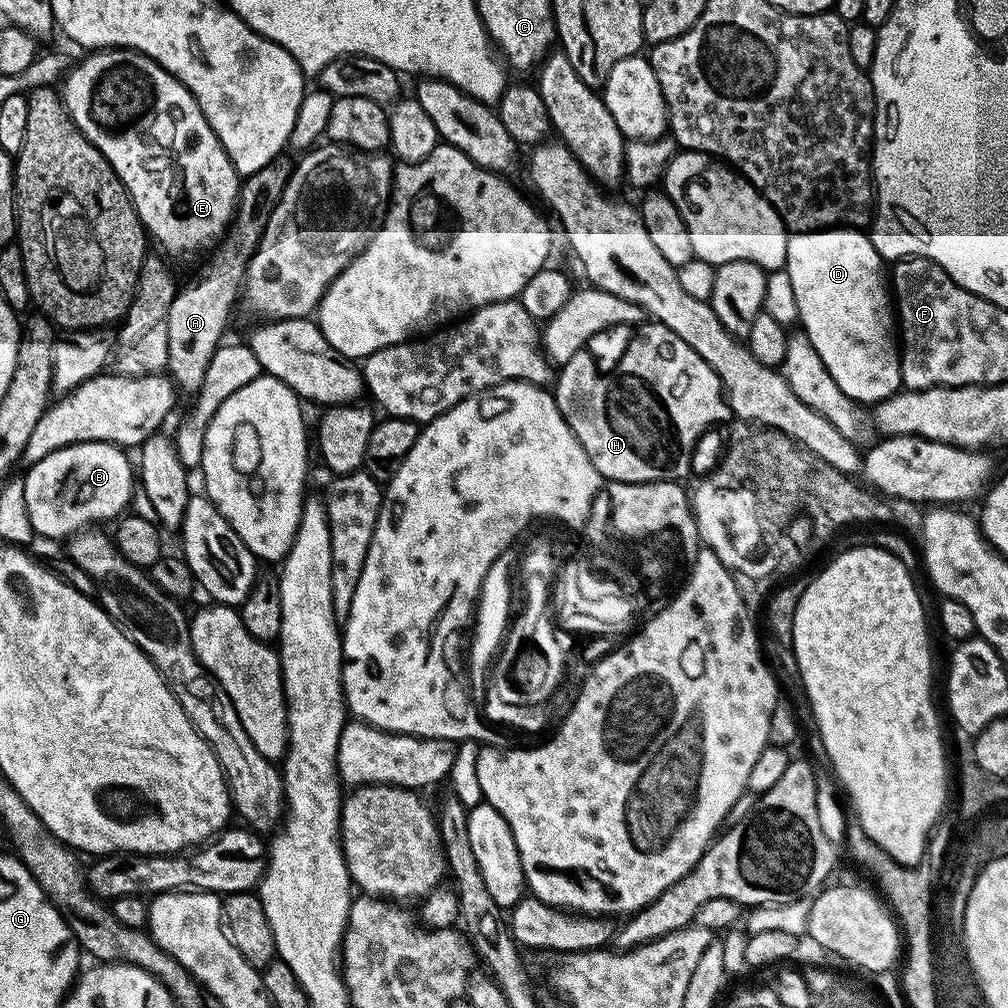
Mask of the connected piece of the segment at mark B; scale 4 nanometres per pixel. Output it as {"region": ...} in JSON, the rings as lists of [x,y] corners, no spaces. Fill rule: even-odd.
{"region":[[[82,442],[81,444],[71,444],[62,450],[54,450],[50,454],[46,454],[46,458],[42,458],[42,462],[31,465],[27,469],[28,473],[22,476],[24,481],[24,489],[26,490],[26,510],[30,514],[30,526],[33,533],[37,537],[45,536],[48,540],[61,540],[67,541],[69,538],[76,535],[77,532],[83,532],[89,526],[96,526],[99,520],[112,520],[115,521],[117,517],[125,511],[124,508],[132,500],[132,484],[134,488],[134,464],[128,461],[129,453],[125,449],[119,448],[116,444],[107,444],[106,442]]]}

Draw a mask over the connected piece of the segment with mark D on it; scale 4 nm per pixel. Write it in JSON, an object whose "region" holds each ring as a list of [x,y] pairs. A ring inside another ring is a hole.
{"region":[[[837,226],[826,228],[819,232],[793,232],[789,235],[786,246],[786,271],[790,274],[790,283],[794,285],[794,299],[798,301],[798,314],[800,315],[798,324],[804,335],[810,338],[814,350],[818,350],[818,358],[830,370],[830,378],[838,382],[838,390],[846,394],[857,405],[875,406],[886,398],[890,398],[895,392],[901,391],[900,382],[900,350],[898,347],[898,324],[894,319],[894,300],[890,295],[890,280],[886,275],[886,261],[880,257],[878,250],[874,250],[871,235],[867,231],[854,228]]]}

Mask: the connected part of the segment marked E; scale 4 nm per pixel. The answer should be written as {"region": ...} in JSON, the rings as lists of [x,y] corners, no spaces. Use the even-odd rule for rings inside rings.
{"region":[[[102,48],[89,51],[85,56],[88,57],[84,61],[76,62],[62,81],[64,109],[70,114],[74,126],[106,158],[106,162],[110,162],[114,174],[118,174],[122,186],[128,191],[128,197],[132,199],[132,205],[136,207],[138,218],[144,223],[145,233],[151,239],[152,236],[156,239],[157,246],[161,248],[157,249],[165,257],[188,256],[191,252],[198,251],[199,248],[211,249],[231,225],[232,215],[236,212],[236,200],[240,196],[242,176],[230,162],[222,142],[216,136],[216,131],[206,122],[206,118],[202,114],[198,102],[193,98],[192,92],[186,90],[186,86],[182,82],[178,82],[166,70],[162,70],[162,66],[158,66],[158,62],[154,62],[148,56],[143,56],[140,52],[132,51],[131,48]]]}

